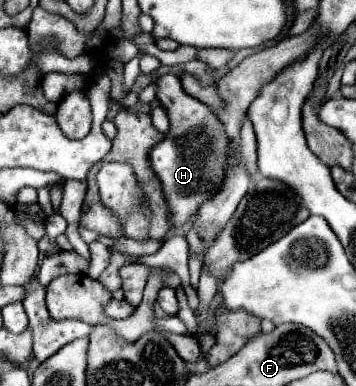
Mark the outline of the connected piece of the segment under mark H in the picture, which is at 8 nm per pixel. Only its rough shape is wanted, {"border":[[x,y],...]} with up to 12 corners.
{"border":[[154,80],[170,132],[150,152],[174,226],[218,190],[230,164],[214,112]]}

